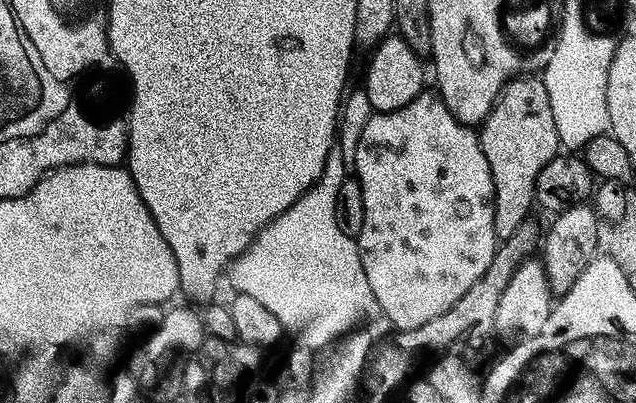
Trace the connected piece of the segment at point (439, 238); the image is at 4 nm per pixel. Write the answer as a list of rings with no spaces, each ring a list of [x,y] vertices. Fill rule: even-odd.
[[[423,91],[407,107],[399,107],[395,111],[386,113],[370,112],[369,118],[365,121],[365,126],[361,129],[361,134],[357,137],[357,146],[351,153],[351,165],[355,170],[357,181],[361,184],[363,191],[363,227],[361,234],[356,237],[357,246],[363,259],[363,271],[367,271],[367,283],[371,283],[371,291],[377,300],[377,309],[394,326],[397,331],[423,327],[423,323],[431,323],[431,319],[436,319],[443,315],[459,299],[463,299],[463,294],[491,267],[491,259],[497,253],[499,238],[495,231],[495,219],[493,218],[493,176],[491,167],[487,167],[487,155],[483,155],[481,138],[470,126],[462,125],[451,115],[451,111],[441,102],[440,96],[433,91]]]

